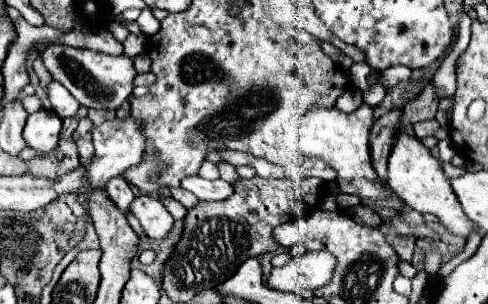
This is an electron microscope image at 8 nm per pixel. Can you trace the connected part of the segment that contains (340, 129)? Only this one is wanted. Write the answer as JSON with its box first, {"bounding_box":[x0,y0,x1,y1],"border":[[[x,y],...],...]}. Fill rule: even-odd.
{"bounding_box":[295,103,385,199],"border":[[[363,103],[353,113],[343,113],[337,107],[313,105],[301,117],[299,129],[295,133],[295,145],[307,159],[321,159],[337,171],[337,183],[343,193],[353,193],[359,197],[385,199],[385,187],[373,171],[369,159],[369,129],[373,125],[373,109]]]}

